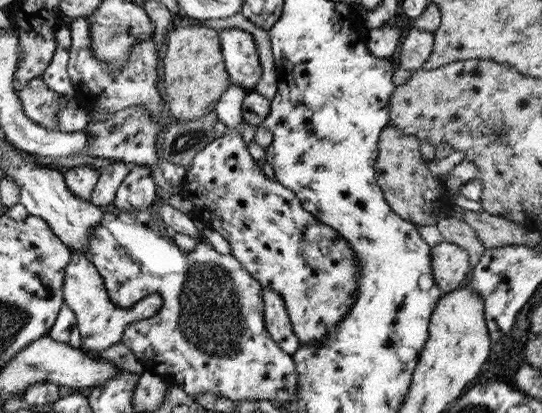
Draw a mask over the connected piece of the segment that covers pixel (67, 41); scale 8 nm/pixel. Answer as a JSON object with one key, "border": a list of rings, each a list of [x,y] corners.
{"border":[[[59,24],[56,31],[56,52],[52,59],[52,63],[44,70],[43,80],[56,93],[62,94],[67,98],[73,98],[75,87],[72,85],[69,73],[67,72],[67,64],[70,60],[70,47],[72,47],[72,35],[70,35],[70,27]]]}

